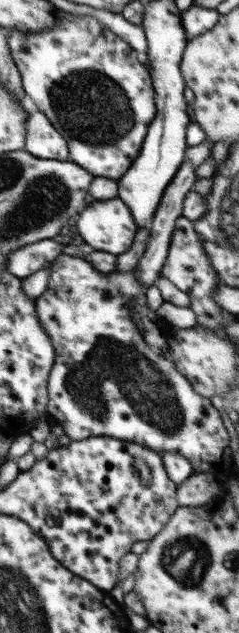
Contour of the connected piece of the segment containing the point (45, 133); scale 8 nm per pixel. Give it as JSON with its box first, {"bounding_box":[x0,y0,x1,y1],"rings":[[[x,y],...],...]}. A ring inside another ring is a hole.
{"bounding_box":[24,109,70,160],"rings":[[[38,109],[29,115],[28,138],[24,150],[38,159],[70,160],[66,141]]]}

